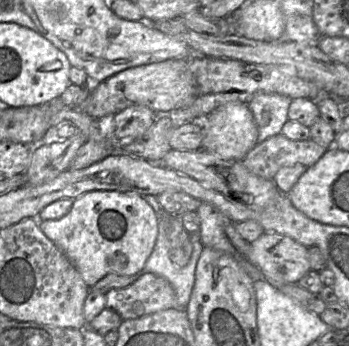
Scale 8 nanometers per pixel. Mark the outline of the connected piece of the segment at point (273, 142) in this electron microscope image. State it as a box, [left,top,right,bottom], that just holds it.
[243,133,328,179]

